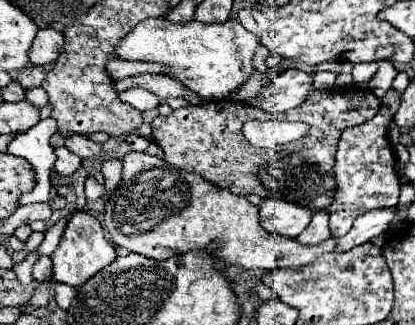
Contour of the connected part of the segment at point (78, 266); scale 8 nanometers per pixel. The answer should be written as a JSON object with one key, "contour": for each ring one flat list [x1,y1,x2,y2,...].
{"contour":[[75,212,67,222,67,228,61,236,57,250,51,254,53,280,79,288,83,282,87,282,91,276,95,276,101,268,111,264,115,258,117,258,117,248,105,238,101,224,87,212]]}

